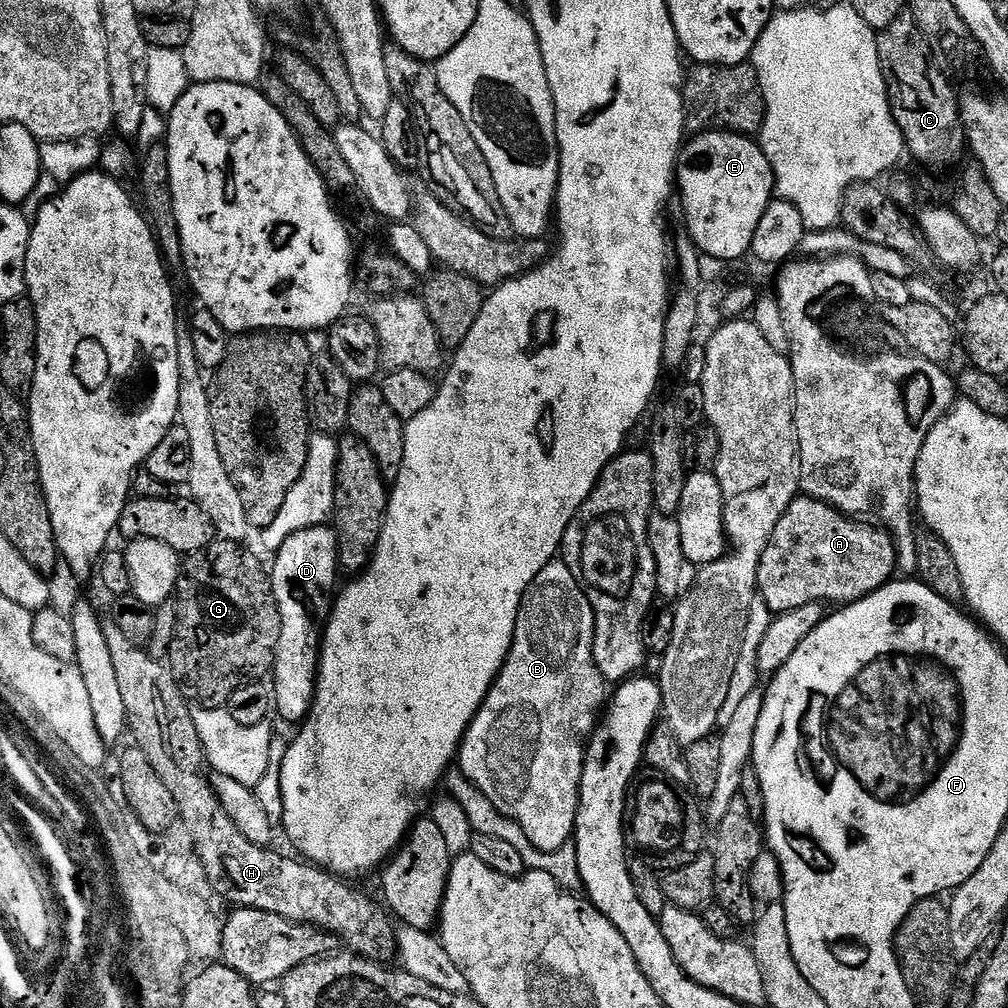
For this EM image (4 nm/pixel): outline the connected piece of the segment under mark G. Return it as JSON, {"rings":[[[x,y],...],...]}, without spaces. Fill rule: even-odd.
{"rings":[[[217,538],[208,544],[200,552],[193,552],[183,561],[180,570],[180,582],[176,585],[176,595],[174,603],[178,610],[178,626],[176,627],[176,637],[170,646],[166,660],[170,665],[172,672],[180,681],[183,691],[187,693],[197,705],[206,708],[224,708],[234,694],[234,690],[242,690],[242,686],[246,686],[255,680],[263,680],[275,669],[276,666],[276,651],[278,650],[278,642],[282,634],[282,626],[286,622],[284,613],[278,610],[278,602],[276,601],[276,592],[272,589],[272,578],[269,569],[264,568],[264,564],[252,552],[247,552],[244,549],[243,543]]]}

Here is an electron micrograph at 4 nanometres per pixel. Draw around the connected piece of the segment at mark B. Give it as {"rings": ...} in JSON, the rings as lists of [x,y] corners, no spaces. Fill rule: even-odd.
{"rings":[[[557,558],[550,561],[540,571],[538,578],[534,578],[534,582],[522,598],[516,619],[514,638],[512,639],[512,649],[508,652],[506,662],[499,675],[496,676],[492,689],[488,691],[488,697],[484,699],[484,704],[478,710],[476,717],[472,719],[472,724],[464,736],[464,743],[460,745],[458,753],[459,771],[475,782],[478,790],[482,790],[482,794],[486,794],[486,798],[490,798],[490,802],[494,802],[494,806],[502,815],[518,822],[518,826],[522,826],[526,838],[530,838],[530,842],[534,842],[534,846],[538,846],[538,850],[543,852],[556,852],[573,839],[576,830],[576,815],[580,805],[580,783],[584,769],[584,754],[589,739],[596,731],[596,725],[601,719],[602,709],[610,696],[610,685],[602,678],[602,674],[594,662],[595,629],[596,619],[594,618],[594,610],[590,606],[590,598],[584,593],[584,588],[578,582],[578,578],[574,578],[570,566],[566,566],[563,559]]]}

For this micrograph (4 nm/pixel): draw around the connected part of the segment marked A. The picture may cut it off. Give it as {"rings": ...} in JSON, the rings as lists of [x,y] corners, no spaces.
{"rings":[[[801,494],[788,507],[786,514],[778,518],[778,526],[774,526],[774,534],[760,559],[756,587],[759,599],[764,600],[773,614],[779,614],[811,604],[828,606],[853,604],[855,600],[866,598],[883,584],[889,583],[897,572],[896,541],[883,527],[846,516],[843,512],[812,496]]]}

